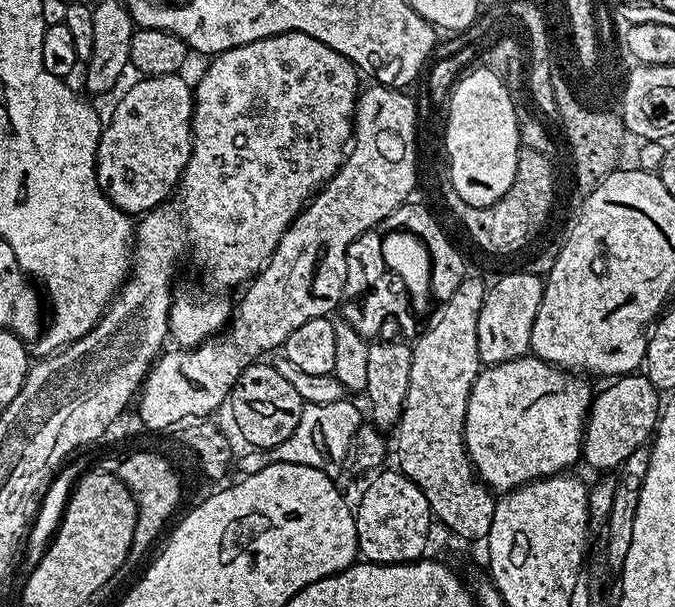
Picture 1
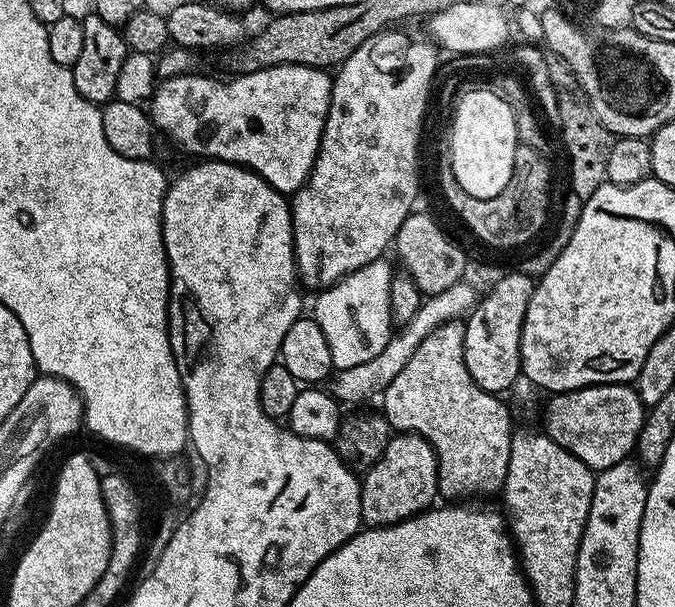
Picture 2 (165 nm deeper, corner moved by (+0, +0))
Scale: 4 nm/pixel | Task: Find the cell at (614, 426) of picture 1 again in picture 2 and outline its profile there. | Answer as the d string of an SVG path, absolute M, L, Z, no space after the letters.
M595 384L547 397L542 432L593 470L609 468L633 455L645 404L632 384Z

